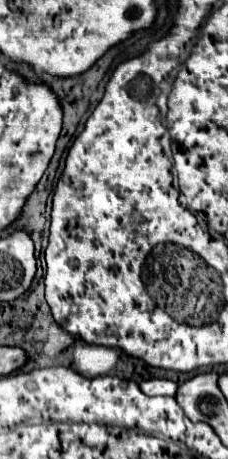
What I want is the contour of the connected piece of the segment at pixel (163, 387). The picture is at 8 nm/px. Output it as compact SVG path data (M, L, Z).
M149 379L149 381L143 381L139 385L139 389L149 395L149 397L155 397L155 395L169 395L173 397L177 393L177 383L169 381L169 379Z

